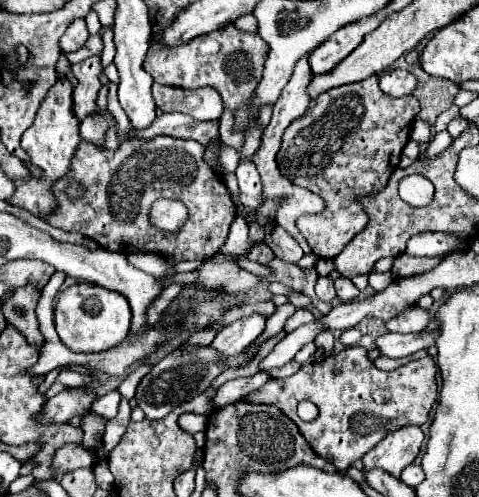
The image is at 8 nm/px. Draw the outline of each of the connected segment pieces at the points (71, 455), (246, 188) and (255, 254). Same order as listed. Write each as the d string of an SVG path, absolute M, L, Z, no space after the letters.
M62 445L52 457L52 477L56 481L80 467L92 467L92 455L82 445Z
M240 159L235 175L242 205L246 207L246 211L256 211L262 205L262 183L256 166L248 159Z
M261 242L255 245L246 255L246 257L250 261L267 264L275 257L275 255L268 245L266 245L264 242Z

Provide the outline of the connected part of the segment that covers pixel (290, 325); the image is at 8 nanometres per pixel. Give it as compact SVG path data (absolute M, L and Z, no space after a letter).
M296 309L296 313L286 321L284 331L294 331L296 327L300 327L304 323L312 323L312 321L314 321L312 311L308 311L308 309Z

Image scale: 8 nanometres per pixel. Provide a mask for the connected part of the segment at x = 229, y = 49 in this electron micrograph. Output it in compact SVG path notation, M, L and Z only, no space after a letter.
M234 25L208 35L200 35L188 43L168 47L160 39L150 41L150 49L144 59L144 71L160 85L174 85L184 89L196 89L210 85L220 95L228 109L236 111L236 105L242 105L252 97L252 89L260 83L264 61L268 57L268 43L256 33L238 31Z

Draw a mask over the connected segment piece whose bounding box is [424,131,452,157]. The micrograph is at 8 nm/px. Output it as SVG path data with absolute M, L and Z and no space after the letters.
M440 131L440 133L436 133L436 137L430 141L430 145L428 145L428 149L426 149L426 157L434 157L434 155L438 155L440 151L444 151L448 145L452 143L452 137L450 137L450 133L448 131Z

